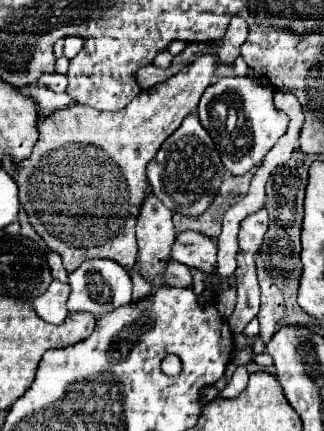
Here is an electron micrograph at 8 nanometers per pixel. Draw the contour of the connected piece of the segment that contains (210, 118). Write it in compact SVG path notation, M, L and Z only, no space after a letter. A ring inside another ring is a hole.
M223 77L209 85L199 101L199 121L209 131L227 171L245 175L285 135L289 119L273 105L273 87L255 77Z

